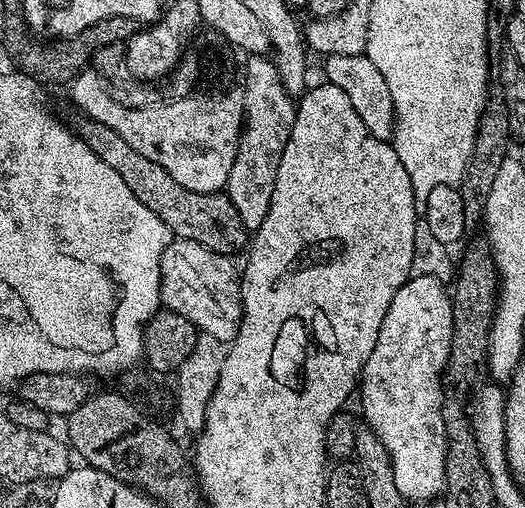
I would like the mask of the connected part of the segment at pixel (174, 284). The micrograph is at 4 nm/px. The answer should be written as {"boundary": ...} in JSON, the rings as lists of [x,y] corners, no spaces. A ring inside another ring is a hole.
{"boundary":[[[175,239],[167,246],[165,253],[161,257],[161,265],[159,266],[159,301],[166,310],[177,313],[181,317],[185,317],[193,326],[200,332],[205,334],[212,334],[217,337],[217,340],[224,345],[230,344],[234,340],[235,335],[239,331],[239,325],[243,321],[243,289],[241,286],[241,271],[238,266],[234,267],[232,256],[222,255],[213,249],[209,249],[205,245],[201,245],[192,239]]]}

